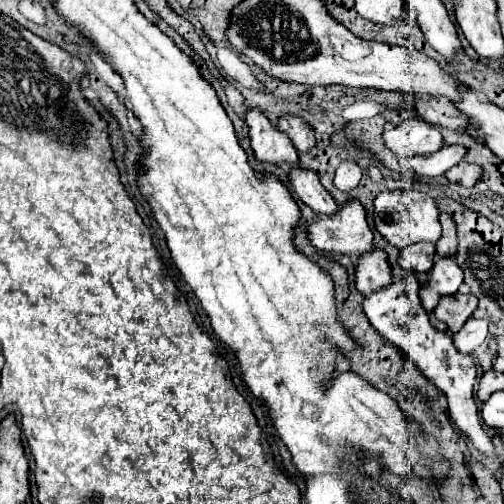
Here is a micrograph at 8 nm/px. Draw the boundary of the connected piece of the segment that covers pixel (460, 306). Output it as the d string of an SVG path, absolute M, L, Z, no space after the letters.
M454 293L452 297L440 297L434 309L434 317L446 321L450 333L458 333L476 307L478 307L478 299L474 295Z

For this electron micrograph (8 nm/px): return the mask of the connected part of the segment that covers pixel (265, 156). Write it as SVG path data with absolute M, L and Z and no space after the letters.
M246 105L244 121L250 129L252 149L258 161L280 167L298 165L298 153L292 141L288 141L288 137L284 137L284 133L280 133L278 127L270 123L260 107Z

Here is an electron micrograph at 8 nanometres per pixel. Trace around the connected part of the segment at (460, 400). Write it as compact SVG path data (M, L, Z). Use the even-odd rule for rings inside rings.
M408 273L404 279L394 281L392 285L386 285L380 291L364 297L362 311L368 317L370 325L382 337L386 337L392 345L400 347L408 357L412 357L416 361L416 365L420 367L420 371L448 397L448 413L450 413L452 423L462 433L468 433L470 441L476 445L478 451L492 457L494 445L488 439L488 435L484 433L484 429L480 427L476 403L472 397L472 387L474 387L474 379L476 379L476 363L474 363L472 355L464 355L454 347L452 337L448 333L434 329L428 313L424 311L422 303L420 303L420 297L418 297L418 279L412 273Z

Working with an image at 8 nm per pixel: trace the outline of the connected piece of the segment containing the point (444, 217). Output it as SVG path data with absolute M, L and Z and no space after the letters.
M440 213L440 223L442 223L442 237L436 243L436 253L438 257L450 257L456 253L458 239L456 239L456 223L448 213Z

